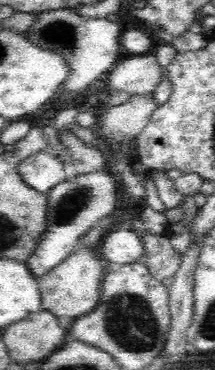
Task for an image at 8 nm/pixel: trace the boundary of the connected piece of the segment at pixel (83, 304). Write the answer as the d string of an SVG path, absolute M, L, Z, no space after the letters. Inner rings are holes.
M78 246L68 257L66 261L40 277L38 287L42 295L41 309L52 312L58 318L70 316L76 319L96 308L100 300L105 262L98 251L98 246Z

